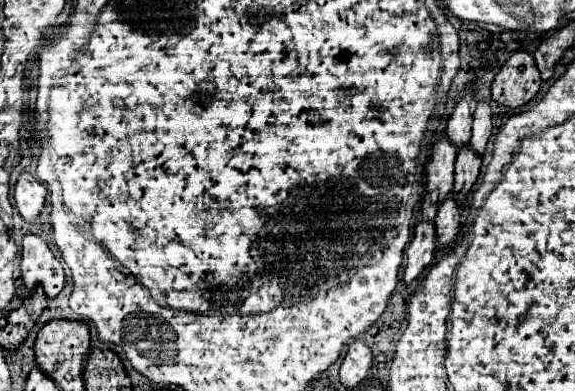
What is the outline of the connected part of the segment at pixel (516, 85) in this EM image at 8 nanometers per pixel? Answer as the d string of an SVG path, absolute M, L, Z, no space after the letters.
M519 50L501 66L493 80L491 94L499 104L517 108L529 102L539 92L539 86L541 76L533 54Z

